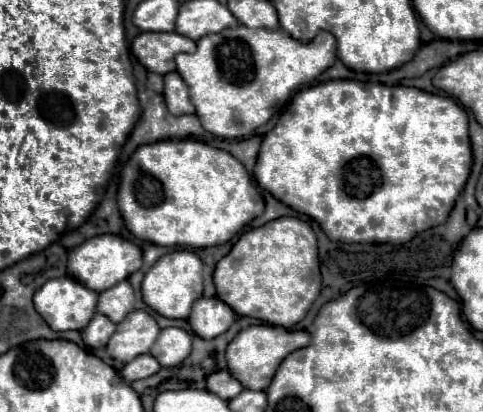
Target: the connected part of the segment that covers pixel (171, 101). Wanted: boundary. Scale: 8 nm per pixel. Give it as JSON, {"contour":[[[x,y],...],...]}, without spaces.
{"contour":[[[170,72],[164,76],[164,98],[166,106],[174,116],[194,114],[196,108],[190,100],[190,90],[178,72]]]}

